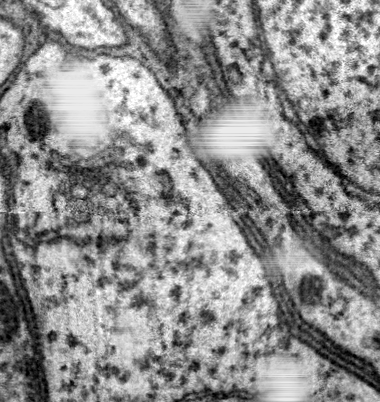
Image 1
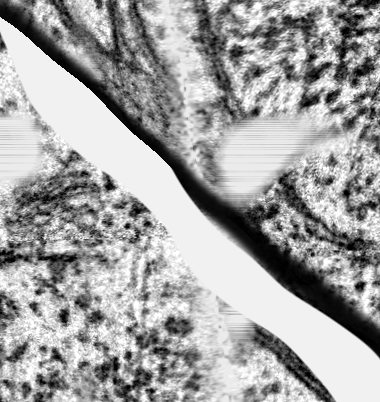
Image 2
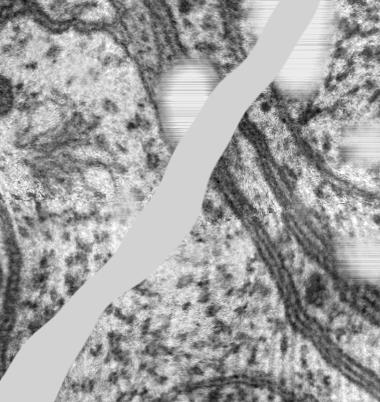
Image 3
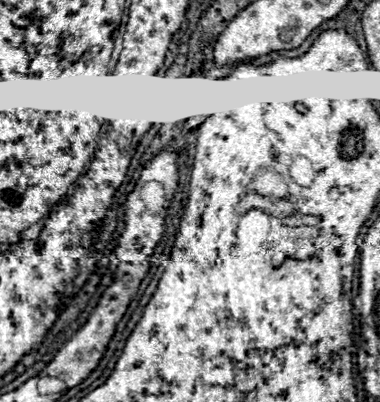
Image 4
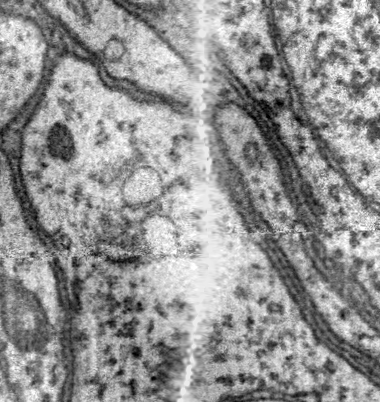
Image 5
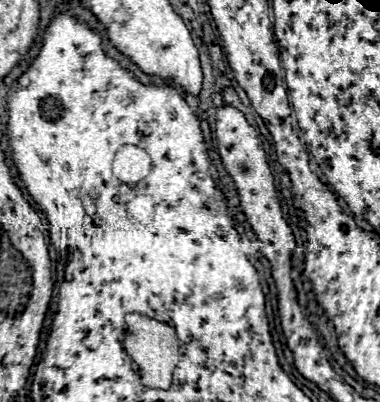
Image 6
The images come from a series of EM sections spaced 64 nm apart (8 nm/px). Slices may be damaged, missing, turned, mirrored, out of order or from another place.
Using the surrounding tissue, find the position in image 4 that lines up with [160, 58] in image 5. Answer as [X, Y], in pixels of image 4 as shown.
[245, 29]

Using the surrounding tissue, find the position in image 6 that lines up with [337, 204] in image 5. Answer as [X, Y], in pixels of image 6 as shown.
[332, 223]

